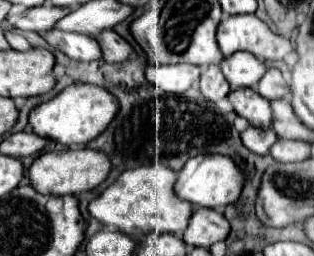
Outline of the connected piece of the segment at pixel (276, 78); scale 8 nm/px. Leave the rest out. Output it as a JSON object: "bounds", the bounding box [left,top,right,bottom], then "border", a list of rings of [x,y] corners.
{"bounds":[255,69,291,101],"border":[[[269,69],[263,79],[259,81],[259,87],[255,87],[265,99],[275,101],[275,99],[289,99],[291,97],[291,89],[289,89],[289,81],[283,77],[281,71],[277,69]]]}

